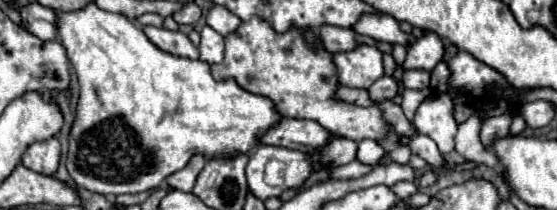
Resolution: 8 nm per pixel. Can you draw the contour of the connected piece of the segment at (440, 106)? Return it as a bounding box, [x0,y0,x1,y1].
[414,94,458,154]

